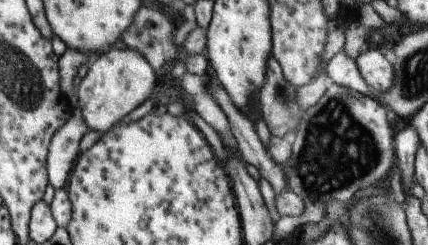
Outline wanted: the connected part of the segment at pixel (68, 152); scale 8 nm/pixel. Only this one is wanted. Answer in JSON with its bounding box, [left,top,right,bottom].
[45,105,89,190]

